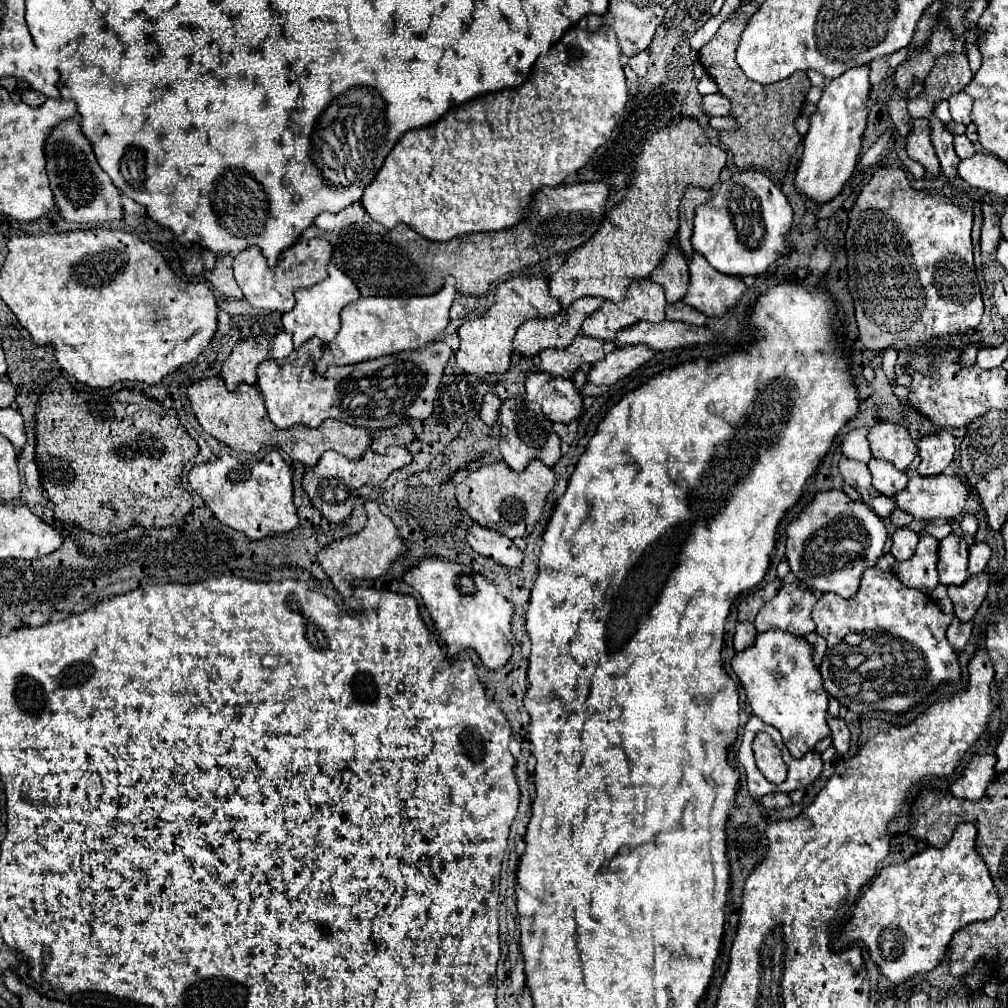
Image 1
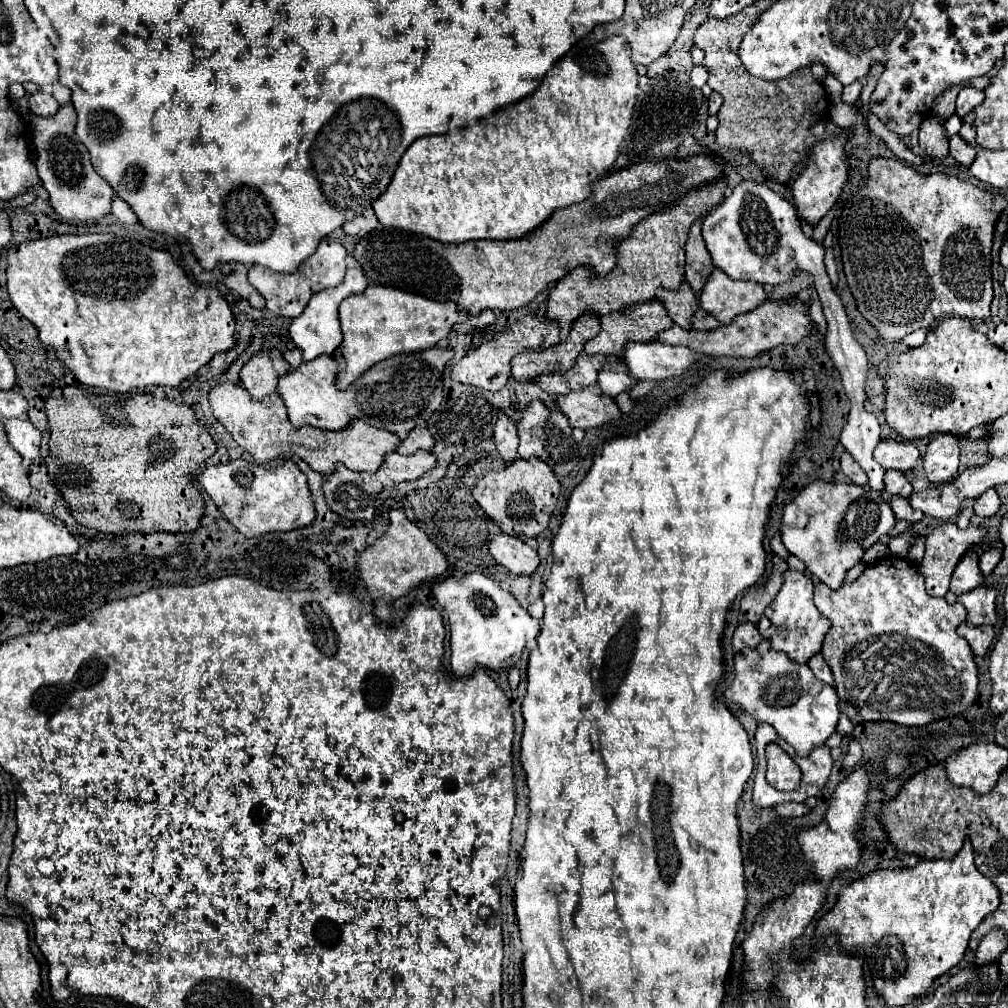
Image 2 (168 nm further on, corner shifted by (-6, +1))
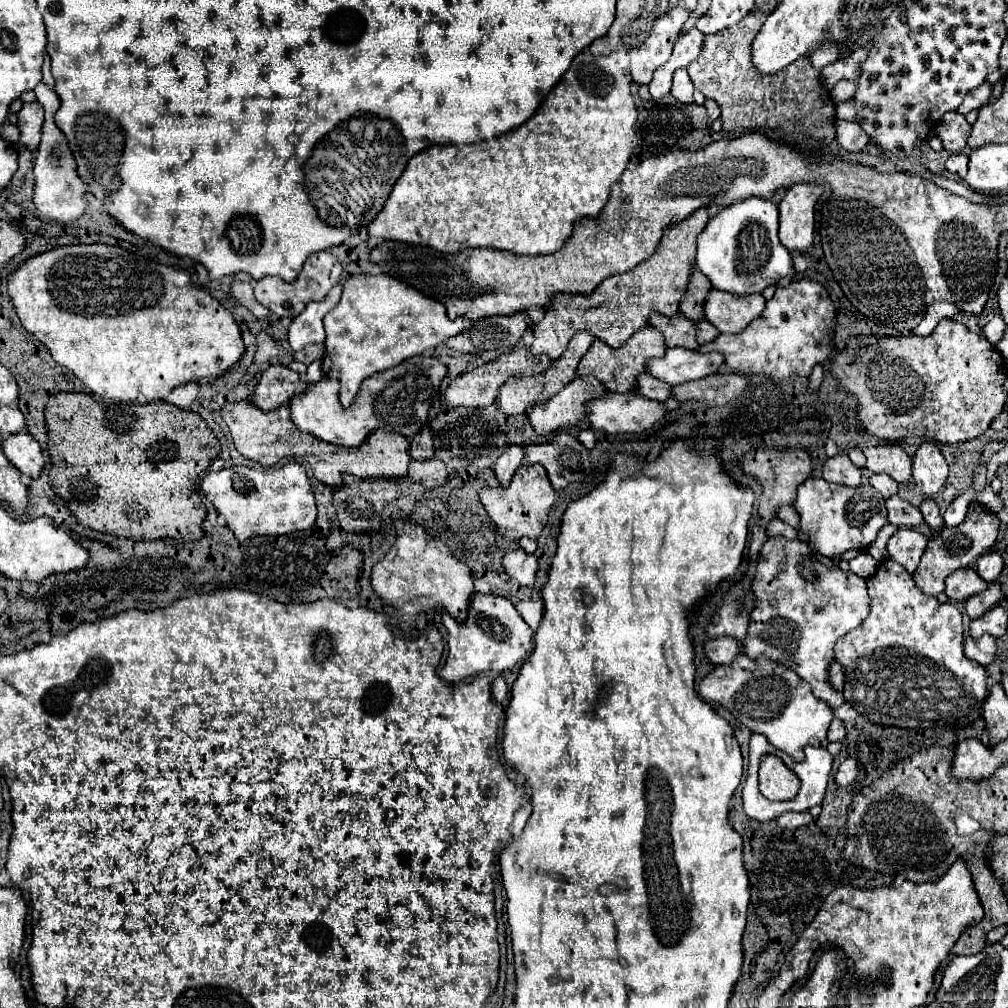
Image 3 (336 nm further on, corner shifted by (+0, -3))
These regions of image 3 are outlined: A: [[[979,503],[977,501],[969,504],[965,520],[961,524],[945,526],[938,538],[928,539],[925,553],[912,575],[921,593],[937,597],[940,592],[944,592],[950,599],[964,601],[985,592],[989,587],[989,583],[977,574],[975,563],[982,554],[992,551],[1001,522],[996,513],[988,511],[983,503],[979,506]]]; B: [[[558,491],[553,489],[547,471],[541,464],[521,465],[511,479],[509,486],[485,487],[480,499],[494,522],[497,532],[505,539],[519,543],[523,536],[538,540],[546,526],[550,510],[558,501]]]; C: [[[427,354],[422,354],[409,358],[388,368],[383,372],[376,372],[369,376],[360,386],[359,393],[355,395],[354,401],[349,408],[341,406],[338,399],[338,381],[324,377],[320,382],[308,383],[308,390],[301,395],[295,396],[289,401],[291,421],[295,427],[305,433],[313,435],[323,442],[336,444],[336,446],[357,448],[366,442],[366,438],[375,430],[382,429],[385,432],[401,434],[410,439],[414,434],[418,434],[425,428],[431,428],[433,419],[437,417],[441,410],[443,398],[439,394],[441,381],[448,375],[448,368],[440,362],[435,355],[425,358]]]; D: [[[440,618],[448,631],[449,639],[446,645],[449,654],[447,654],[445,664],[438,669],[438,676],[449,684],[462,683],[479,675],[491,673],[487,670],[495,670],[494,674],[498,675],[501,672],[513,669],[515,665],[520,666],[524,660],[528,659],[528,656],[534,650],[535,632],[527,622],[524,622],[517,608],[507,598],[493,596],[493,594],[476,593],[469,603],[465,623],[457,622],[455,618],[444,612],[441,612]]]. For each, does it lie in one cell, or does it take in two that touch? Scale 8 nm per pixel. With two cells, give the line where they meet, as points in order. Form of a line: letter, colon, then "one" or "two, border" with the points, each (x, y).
A: two, border (974, 566), (964, 566), (955, 569), (945, 579), (944, 591)
B: one
C: one
D: one

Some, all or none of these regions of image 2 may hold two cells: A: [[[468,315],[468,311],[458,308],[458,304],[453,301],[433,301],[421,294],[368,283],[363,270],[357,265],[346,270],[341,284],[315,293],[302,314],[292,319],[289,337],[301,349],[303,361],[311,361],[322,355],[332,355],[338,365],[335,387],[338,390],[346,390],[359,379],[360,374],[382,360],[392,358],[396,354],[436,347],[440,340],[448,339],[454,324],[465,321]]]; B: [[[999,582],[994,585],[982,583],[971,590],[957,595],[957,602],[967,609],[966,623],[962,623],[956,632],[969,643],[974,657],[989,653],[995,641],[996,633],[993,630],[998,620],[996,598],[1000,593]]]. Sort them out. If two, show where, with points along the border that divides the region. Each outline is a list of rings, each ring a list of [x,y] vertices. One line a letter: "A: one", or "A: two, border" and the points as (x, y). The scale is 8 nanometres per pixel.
A: two, border (368, 283), (362, 292), (349, 295), (338, 306), (341, 341), (332, 351), (332, 354)
B: two, border (966, 623), (971, 625), (980, 625), (982, 623), (992, 625)

